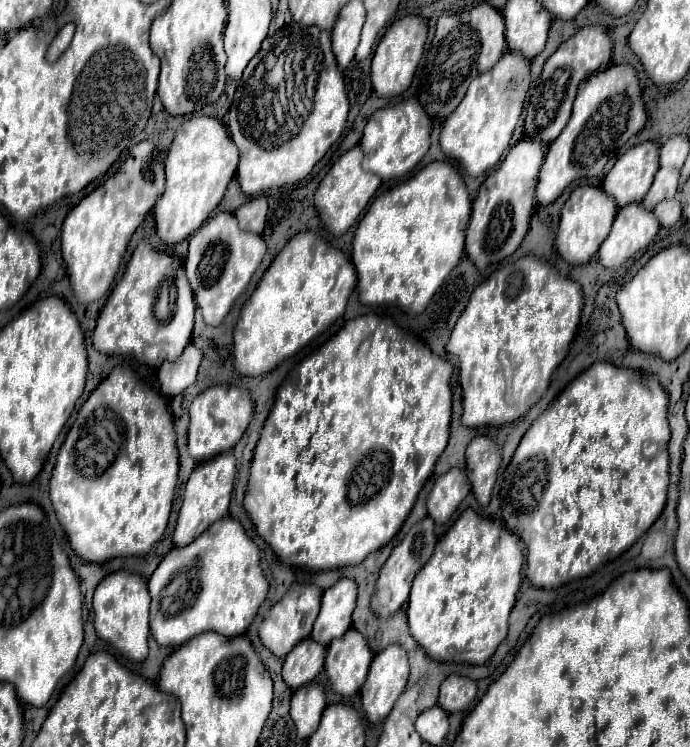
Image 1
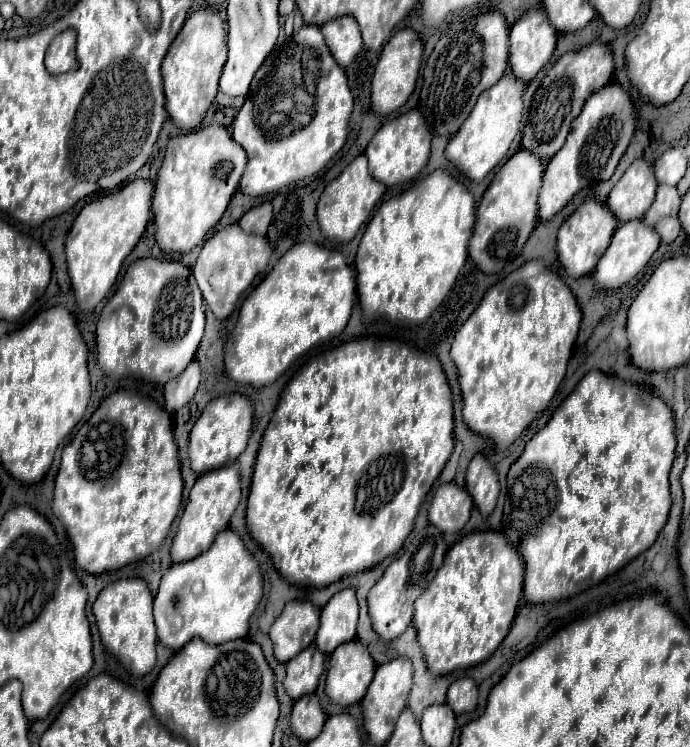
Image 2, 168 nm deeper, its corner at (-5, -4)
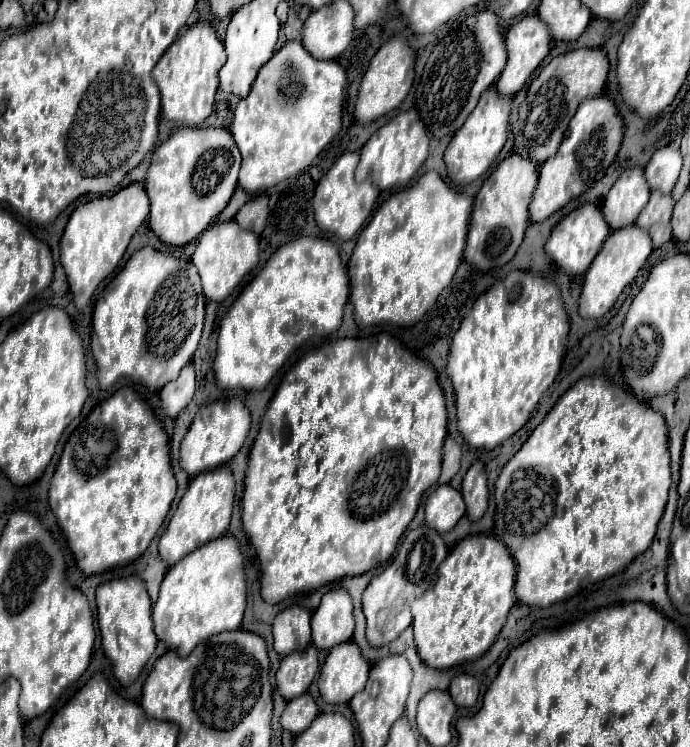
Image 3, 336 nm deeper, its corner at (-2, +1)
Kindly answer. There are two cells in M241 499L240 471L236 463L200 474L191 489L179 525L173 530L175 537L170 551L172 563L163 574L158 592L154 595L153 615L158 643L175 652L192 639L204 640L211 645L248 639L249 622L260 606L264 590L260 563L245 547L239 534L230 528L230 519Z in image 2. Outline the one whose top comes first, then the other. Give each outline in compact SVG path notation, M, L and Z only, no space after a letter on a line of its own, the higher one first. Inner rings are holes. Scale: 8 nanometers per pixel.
M236 463L198 475L183 515L180 517L179 525L173 530L175 537L170 551L172 563L193 560L209 549L218 532L230 527L230 519L236 512L241 499L240 471Z
M230 527L218 532L211 547L187 562L171 563L154 595L154 623L158 643L180 651L192 639L220 645L248 639L251 616L263 598L260 563Z

